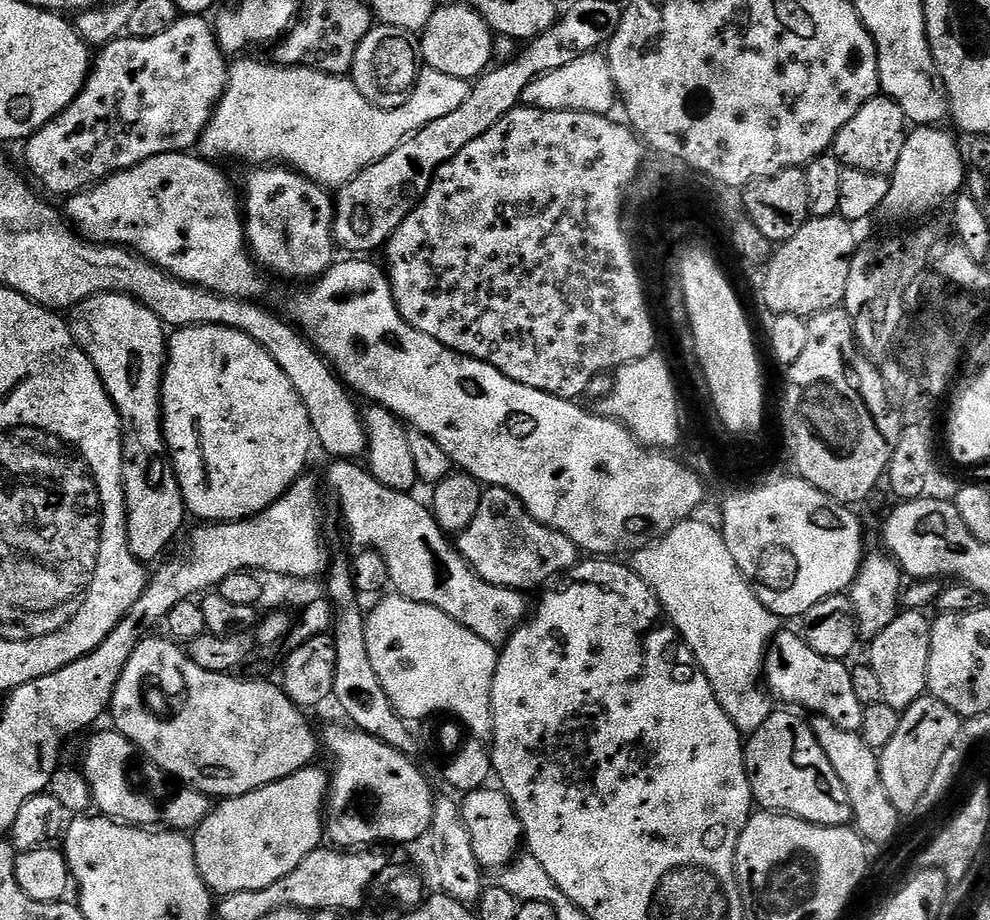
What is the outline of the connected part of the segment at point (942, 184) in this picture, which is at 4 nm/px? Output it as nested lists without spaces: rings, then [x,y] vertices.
[[[920,126],[909,131],[898,166],[894,166],[888,182],[888,193],[880,212],[904,212],[908,220],[928,216],[935,208],[946,205],[965,187],[966,165],[960,152],[957,137],[951,136],[940,126]]]

